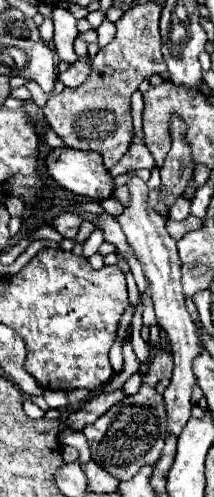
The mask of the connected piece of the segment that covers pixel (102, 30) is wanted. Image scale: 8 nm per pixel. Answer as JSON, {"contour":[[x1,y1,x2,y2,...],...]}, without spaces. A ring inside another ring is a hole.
{"contour":[[103,20,103,24,97,28,97,34,99,34,99,46,103,48,115,38,115,24,109,20]]}

